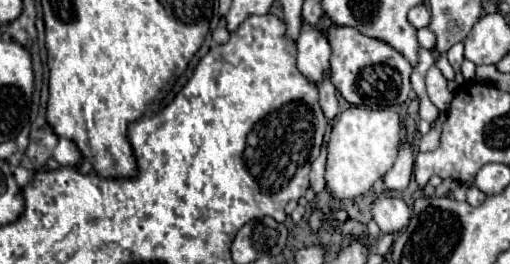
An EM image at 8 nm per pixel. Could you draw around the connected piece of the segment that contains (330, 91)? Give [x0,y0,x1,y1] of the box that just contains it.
[320,74,338,120]

